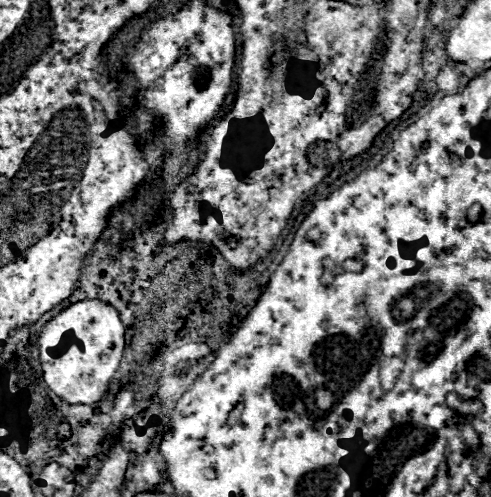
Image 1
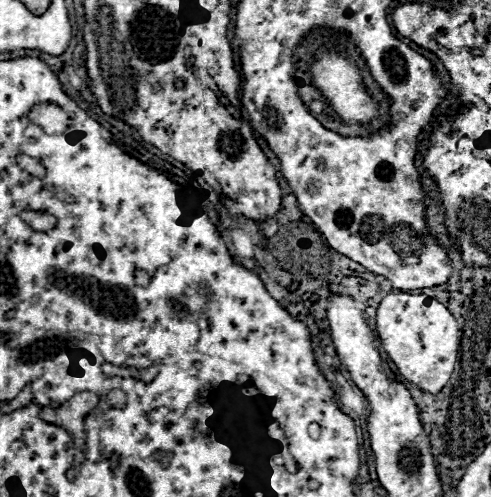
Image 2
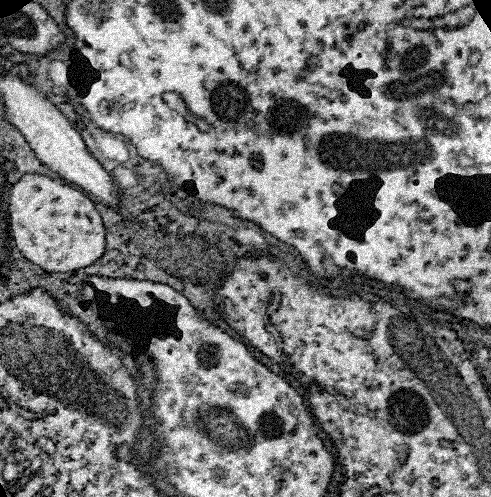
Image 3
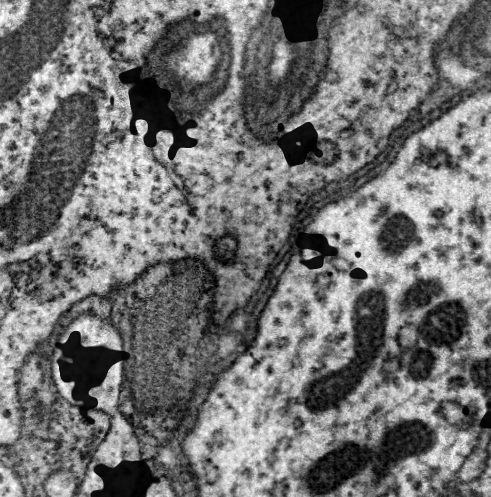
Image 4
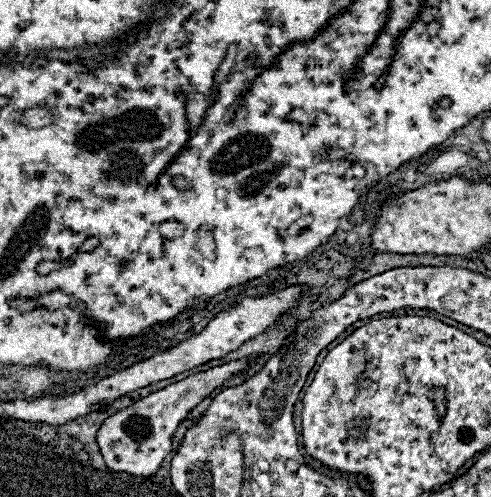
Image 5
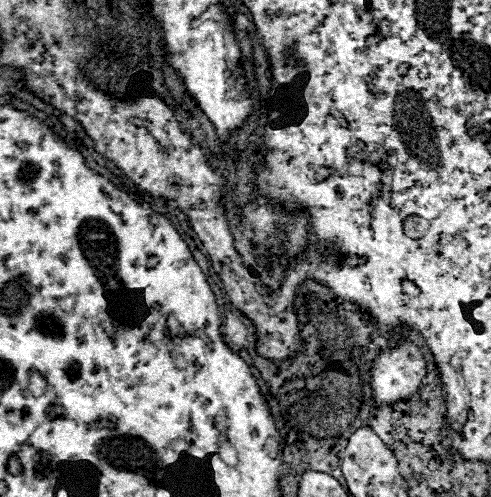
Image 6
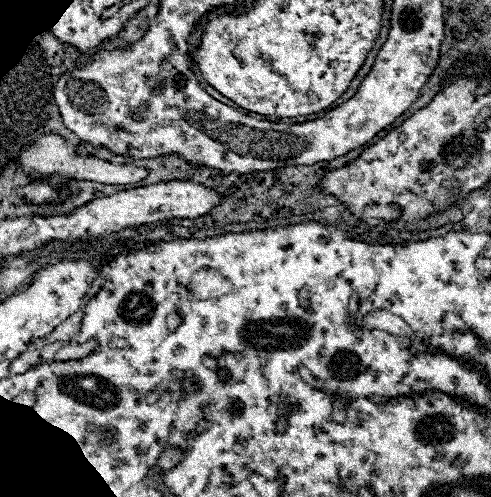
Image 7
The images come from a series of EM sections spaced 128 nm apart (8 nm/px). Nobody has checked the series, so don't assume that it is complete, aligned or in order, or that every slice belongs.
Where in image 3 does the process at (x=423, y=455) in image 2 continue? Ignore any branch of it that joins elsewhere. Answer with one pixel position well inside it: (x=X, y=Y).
(x=54, y=141)

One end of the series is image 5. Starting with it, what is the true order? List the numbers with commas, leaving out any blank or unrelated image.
5, 7, 2, 3, 1, 4, 6

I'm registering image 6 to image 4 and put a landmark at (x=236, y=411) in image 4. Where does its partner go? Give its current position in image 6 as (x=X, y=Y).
(x=254, y=411)

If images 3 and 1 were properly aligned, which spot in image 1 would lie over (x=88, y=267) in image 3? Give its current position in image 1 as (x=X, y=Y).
(x=91, y=289)

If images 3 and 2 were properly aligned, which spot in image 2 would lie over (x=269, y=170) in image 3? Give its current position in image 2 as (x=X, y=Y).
(x=195, y=313)

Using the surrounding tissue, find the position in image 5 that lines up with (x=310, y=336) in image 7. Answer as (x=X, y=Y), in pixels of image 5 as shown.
(x=249, y=139)

